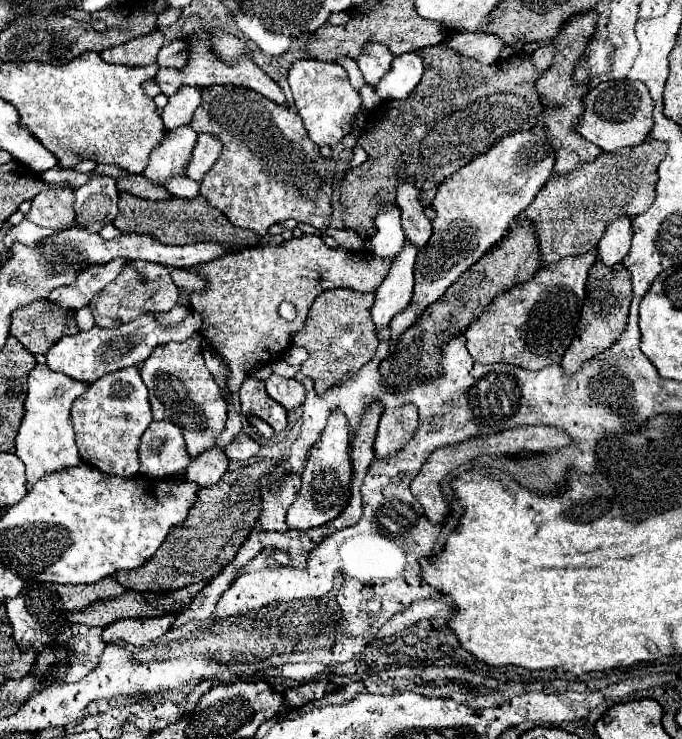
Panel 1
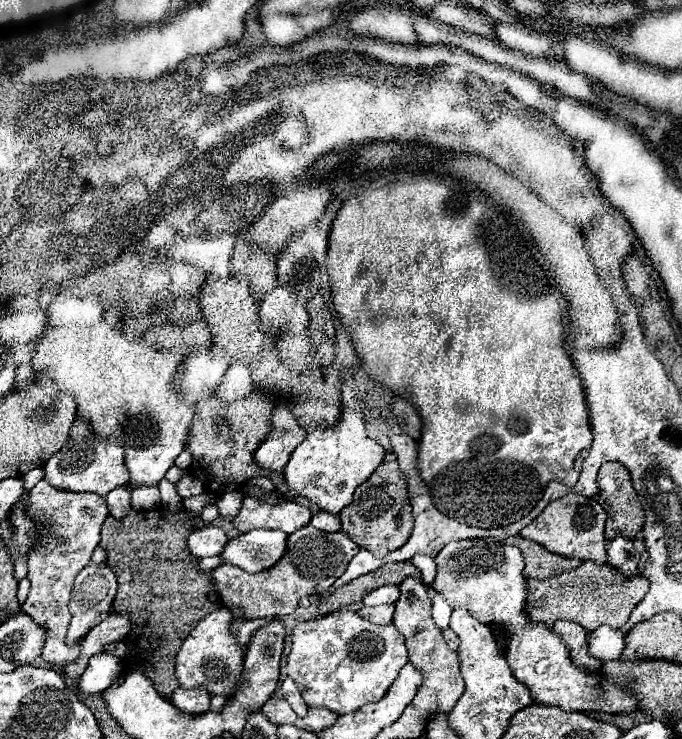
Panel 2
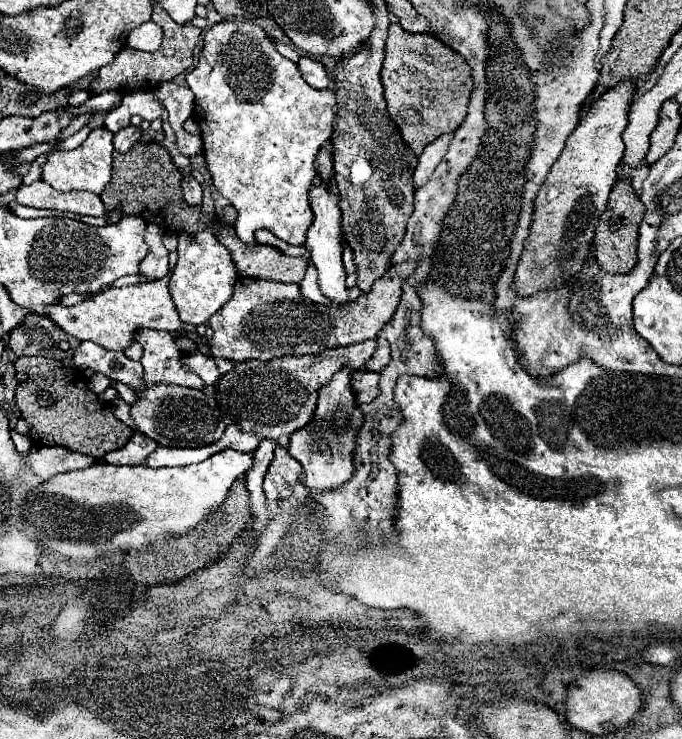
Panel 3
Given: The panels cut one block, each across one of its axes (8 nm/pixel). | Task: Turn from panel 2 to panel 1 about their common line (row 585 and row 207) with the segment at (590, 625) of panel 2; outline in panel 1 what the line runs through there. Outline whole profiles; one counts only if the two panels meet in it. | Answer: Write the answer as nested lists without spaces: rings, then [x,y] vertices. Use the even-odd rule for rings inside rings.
[[[648,138],[640,146],[602,152],[594,162],[578,166],[578,170],[572,170],[568,176],[552,174],[550,182],[546,182],[546,186],[538,192],[538,198],[534,198],[534,202],[510,224],[510,230],[522,218],[536,224],[542,264],[558,262],[564,256],[586,254],[598,246],[612,220],[620,216],[634,218],[650,208],[662,154],[666,154],[666,144],[650,142]]]

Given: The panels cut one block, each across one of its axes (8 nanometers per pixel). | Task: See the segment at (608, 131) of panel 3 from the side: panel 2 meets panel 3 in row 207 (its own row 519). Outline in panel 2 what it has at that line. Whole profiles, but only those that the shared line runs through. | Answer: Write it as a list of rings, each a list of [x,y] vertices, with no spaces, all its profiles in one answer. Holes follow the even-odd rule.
[[[568,494],[550,502],[540,516],[530,522],[520,536],[542,544],[548,552],[558,552],[558,556],[578,556],[578,560],[594,560],[596,564],[606,564],[606,538],[604,538],[604,522],[608,514],[596,502],[596,498]]]

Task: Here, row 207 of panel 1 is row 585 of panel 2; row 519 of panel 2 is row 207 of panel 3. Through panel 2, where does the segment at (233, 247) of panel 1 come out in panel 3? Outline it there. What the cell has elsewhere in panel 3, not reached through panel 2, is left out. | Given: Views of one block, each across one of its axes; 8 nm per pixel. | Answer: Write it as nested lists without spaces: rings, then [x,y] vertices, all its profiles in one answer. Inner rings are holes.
[[[138,142],[128,152],[114,154],[112,180],[100,198],[108,212],[120,204],[124,214],[138,214],[146,218],[146,222],[158,224],[166,234],[178,234],[182,228],[190,234],[200,232],[204,228],[212,228],[216,234],[222,222],[204,220],[200,216],[200,208],[186,206],[182,198],[182,190],[180,190],[180,180],[182,180],[182,172],[178,170],[178,166],[174,164],[174,160],[170,158],[164,146],[158,146],[156,142],[150,142],[150,144]]]

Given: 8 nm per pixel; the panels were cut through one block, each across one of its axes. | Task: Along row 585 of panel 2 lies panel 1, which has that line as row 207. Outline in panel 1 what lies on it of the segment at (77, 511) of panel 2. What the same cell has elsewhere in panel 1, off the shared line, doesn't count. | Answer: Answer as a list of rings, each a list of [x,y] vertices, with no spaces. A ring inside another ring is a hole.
[[[50,188],[32,198],[32,208],[26,216],[30,222],[48,228],[62,228],[74,222],[74,190]]]

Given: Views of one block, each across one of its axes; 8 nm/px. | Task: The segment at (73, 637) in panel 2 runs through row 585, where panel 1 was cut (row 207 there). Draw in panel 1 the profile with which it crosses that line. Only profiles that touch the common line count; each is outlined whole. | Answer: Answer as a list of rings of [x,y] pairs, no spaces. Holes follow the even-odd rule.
[[[92,176],[82,188],[76,190],[76,222],[90,232],[100,228],[118,214],[118,188],[110,176]]]

